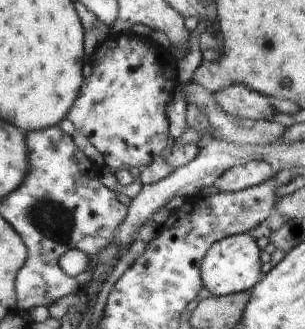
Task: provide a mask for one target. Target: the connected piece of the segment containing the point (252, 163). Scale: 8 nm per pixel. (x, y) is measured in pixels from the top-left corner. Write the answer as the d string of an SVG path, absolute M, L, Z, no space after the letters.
M250 160L243 164L236 163L225 171L213 183L220 192L237 192L254 187L267 179L274 177L273 169L262 160Z

